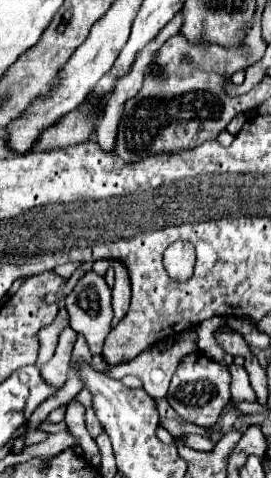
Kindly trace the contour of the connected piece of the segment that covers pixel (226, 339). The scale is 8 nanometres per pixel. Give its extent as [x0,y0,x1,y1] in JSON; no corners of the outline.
[214,331,254,361]

